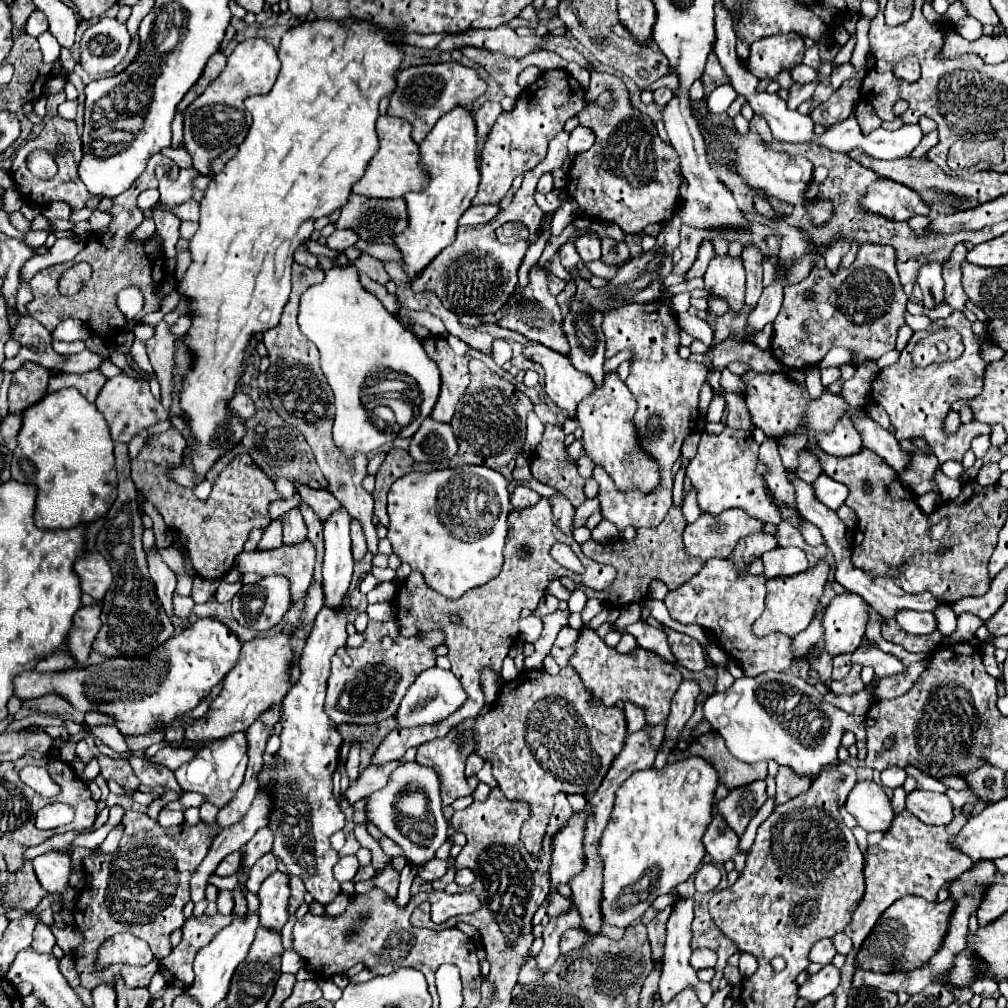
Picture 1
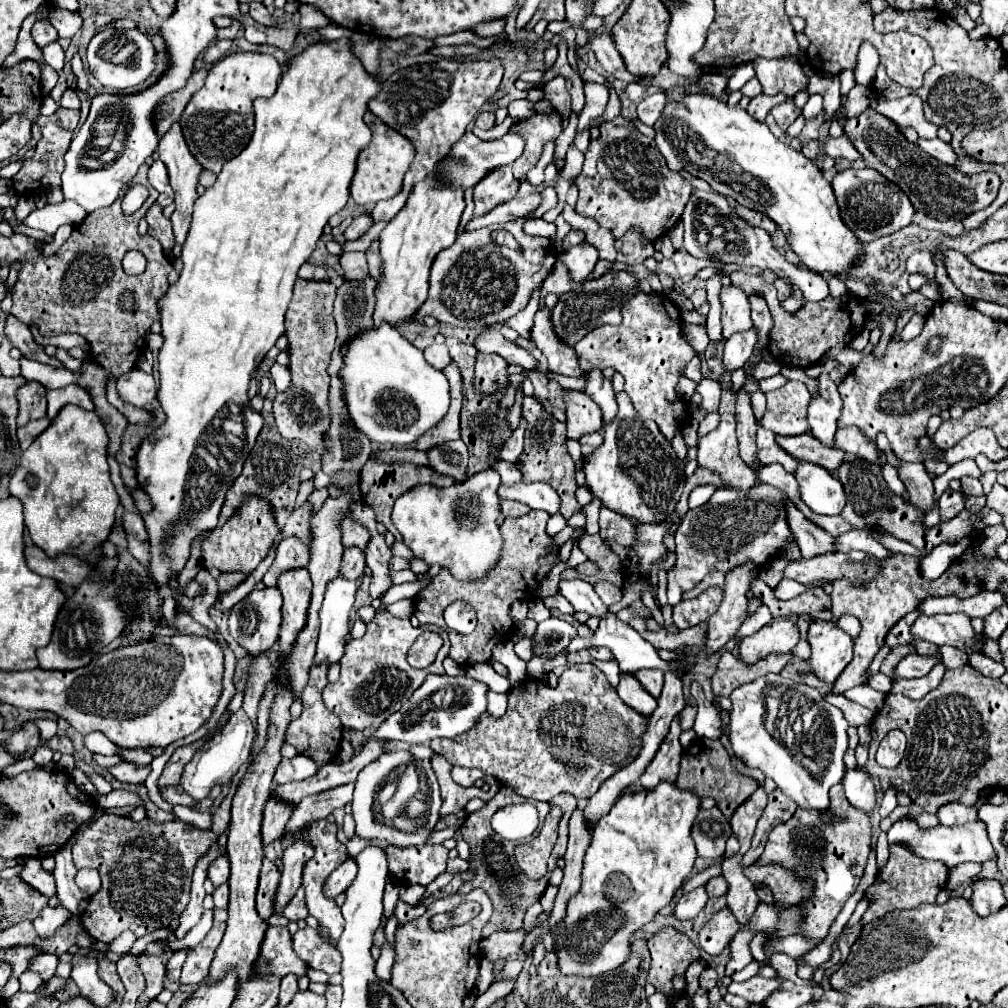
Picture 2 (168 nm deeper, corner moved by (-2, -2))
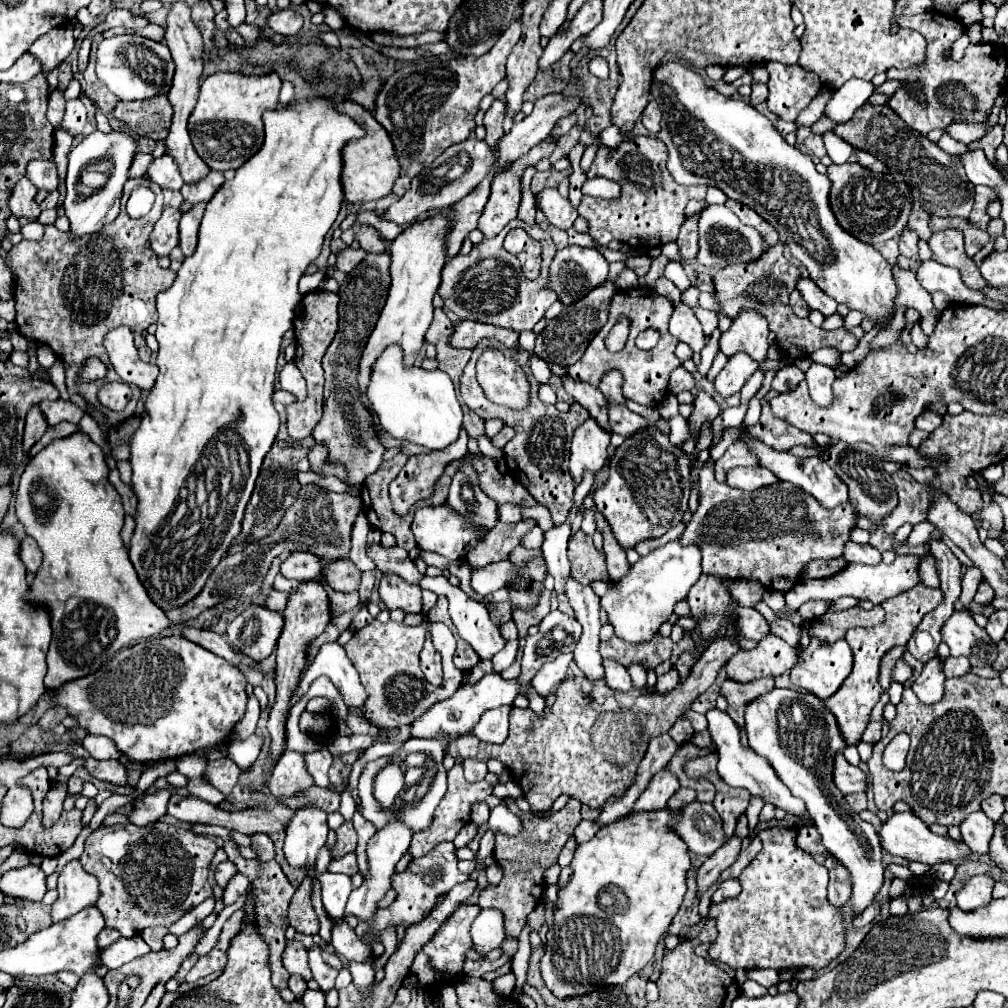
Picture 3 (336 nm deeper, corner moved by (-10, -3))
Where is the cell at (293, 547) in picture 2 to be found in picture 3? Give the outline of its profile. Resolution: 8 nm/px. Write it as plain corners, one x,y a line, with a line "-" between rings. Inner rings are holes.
292,552
280,566
280,574
300,582
316,580
322,572
322,560
310,552

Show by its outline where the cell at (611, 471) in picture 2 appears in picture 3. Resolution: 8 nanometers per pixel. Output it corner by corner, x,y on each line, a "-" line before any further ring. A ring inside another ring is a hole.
640,432
624,440
622,446
616,448
614,460
610,464
610,478
608,482
594,492
594,504
606,518
606,522
612,528
612,534
622,550
634,548
642,540
660,538
664,536
672,526
676,526
682,520
682,514
688,510
688,498
690,498
690,458
668,440
668,432

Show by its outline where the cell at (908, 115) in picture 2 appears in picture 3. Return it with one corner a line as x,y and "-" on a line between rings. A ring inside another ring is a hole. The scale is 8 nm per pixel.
944,134
944,136
940,138
938,146
940,146
942,150
946,150
948,154
962,154
962,152
968,152
968,146
966,146
966,144
956,142
956,140
954,140
954,138
950,138
948,134

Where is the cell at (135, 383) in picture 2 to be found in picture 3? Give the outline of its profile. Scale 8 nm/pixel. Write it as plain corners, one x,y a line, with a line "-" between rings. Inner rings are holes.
114,328
104,336
104,348
110,364
126,384
136,384
140,390
150,390
158,378
158,366
146,364
138,358
130,328

